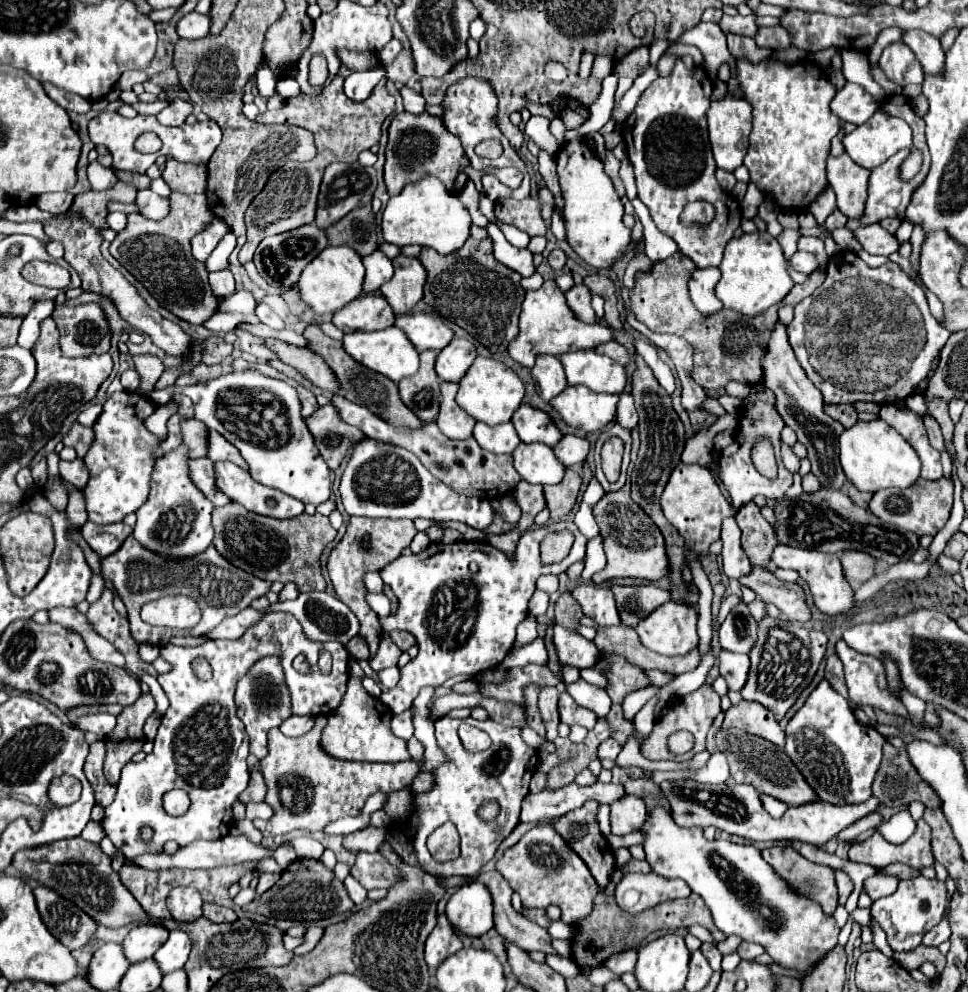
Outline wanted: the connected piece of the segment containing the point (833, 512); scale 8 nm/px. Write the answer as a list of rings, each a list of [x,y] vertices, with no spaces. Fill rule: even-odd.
[[[819,488],[813,494],[803,492],[795,500],[779,498],[775,500],[773,512],[775,512],[773,528],[777,534],[777,544],[785,544],[785,546],[817,550],[817,552],[833,552],[833,554],[843,550],[863,550],[887,564],[905,562],[919,548],[917,534],[909,532],[909,542],[907,542],[905,528],[891,526],[879,518],[875,520],[875,514],[859,508],[841,490]]]

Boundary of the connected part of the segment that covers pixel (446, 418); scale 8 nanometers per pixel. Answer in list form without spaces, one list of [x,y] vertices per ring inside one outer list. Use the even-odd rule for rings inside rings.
[[[451,382],[441,384],[441,408],[435,422],[447,438],[469,438],[475,420],[465,410],[461,410],[459,404],[455,402],[457,390],[459,390],[457,384]]]

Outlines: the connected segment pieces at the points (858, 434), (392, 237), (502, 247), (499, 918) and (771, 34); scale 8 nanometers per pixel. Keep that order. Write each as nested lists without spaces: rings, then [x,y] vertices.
[[[883,420],[853,424],[839,438],[841,466],[845,476],[863,492],[877,492],[883,488],[907,488],[919,478],[919,456],[897,430]]]
[[[421,178],[401,190],[401,194],[389,198],[383,218],[381,218],[381,232],[383,240],[395,246],[405,244],[419,244],[437,250],[439,254],[449,254],[465,244],[469,238],[469,224],[471,216],[437,178]]]
[[[489,222],[489,224],[487,224],[487,234],[493,236],[493,244],[495,244],[493,250],[495,250],[495,258],[497,258],[499,262],[503,262],[503,264],[509,266],[511,270],[519,272],[521,276],[531,276],[531,274],[535,274],[533,254],[531,254],[527,248],[519,250],[519,248],[515,248],[515,246],[511,246],[511,244],[505,240],[503,232],[499,230],[499,226],[497,226],[495,222]]]
[[[497,870],[483,872],[473,882],[485,884],[487,890],[491,892],[495,930],[501,936],[515,942],[519,948],[559,956],[559,952],[551,946],[549,932],[543,930],[541,926],[537,926],[535,922],[527,920],[523,914],[519,914],[511,906],[513,890],[511,890],[508,882],[505,882],[505,878],[501,878],[501,872],[497,872]]]
[[[773,26],[773,28],[761,28],[755,36],[755,42],[763,48],[771,48],[771,50],[783,50],[789,48],[793,42],[789,42],[789,30],[781,30],[781,26]]]

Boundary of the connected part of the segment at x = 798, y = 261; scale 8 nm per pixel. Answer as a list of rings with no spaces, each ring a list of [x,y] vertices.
[[[795,252],[791,256],[791,268],[797,270],[797,272],[801,272],[801,274],[807,274],[809,276],[811,272],[817,270],[817,260],[809,252]]]

